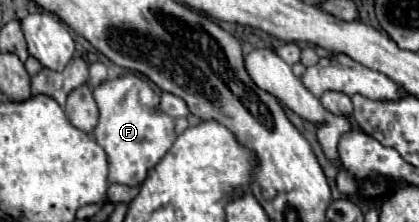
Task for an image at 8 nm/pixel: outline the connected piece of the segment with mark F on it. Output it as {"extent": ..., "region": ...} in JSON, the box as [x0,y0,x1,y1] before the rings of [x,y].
{"extent":[94,75,176,187],"region":[[[136,75],[104,81],[94,89],[94,99],[100,111],[94,137],[108,155],[108,183],[120,183],[128,187],[142,185],[148,171],[166,155],[166,151],[176,141],[174,119],[164,115],[160,109],[160,95],[150,87],[150,83],[142,81]]]}

